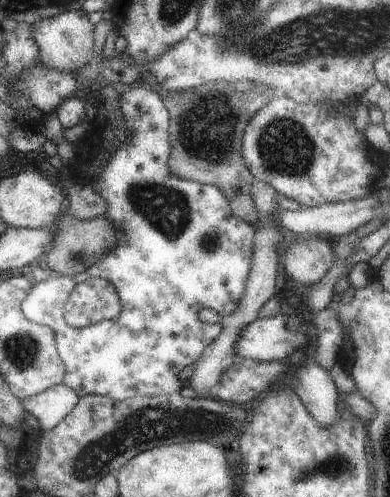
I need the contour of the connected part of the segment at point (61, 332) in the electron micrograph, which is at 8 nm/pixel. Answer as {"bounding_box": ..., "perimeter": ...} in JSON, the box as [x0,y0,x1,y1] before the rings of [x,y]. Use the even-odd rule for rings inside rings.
{"bounding_box":[20,77,254,401],"perimeter":[[[144,77],[146,89],[140,87],[140,81],[142,79],[131,84],[130,91],[125,91],[117,99],[126,137],[108,159],[106,167],[100,169],[96,179],[90,183],[106,203],[103,217],[122,231],[120,241],[100,261],[76,275],[50,276],[34,282],[20,304],[20,311],[28,321],[53,331],[56,353],[64,367],[61,383],[79,396],[98,394],[120,401],[134,396],[183,392],[185,386],[178,378],[178,372],[194,363],[222,329],[218,323],[200,321],[198,311],[206,307],[216,311],[220,317],[232,313],[240,301],[246,275],[250,271],[254,229],[248,222],[232,215],[228,202],[216,187],[170,176],[167,171],[170,151],[166,135],[168,113],[160,97],[147,88],[148,77]],[[92,277],[105,279],[114,287],[120,303],[118,317],[81,328],[66,325],[63,305],[68,294],[76,283]]]}

